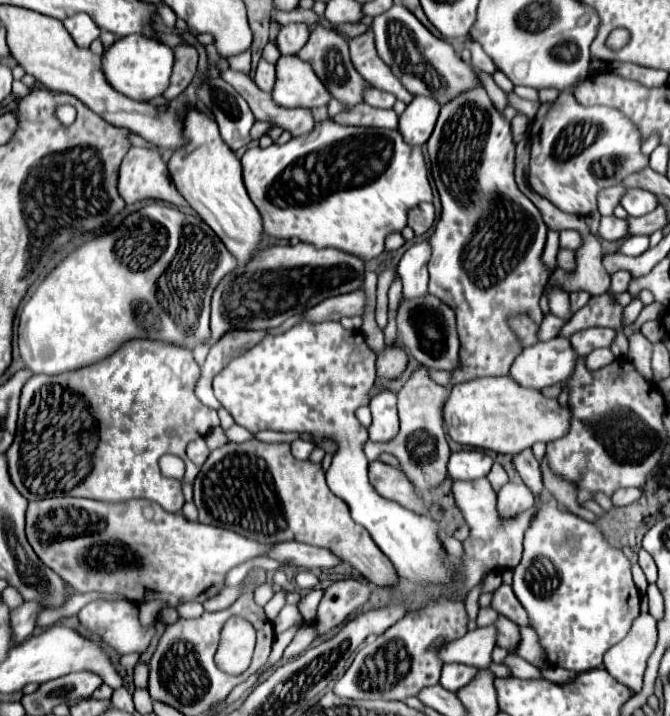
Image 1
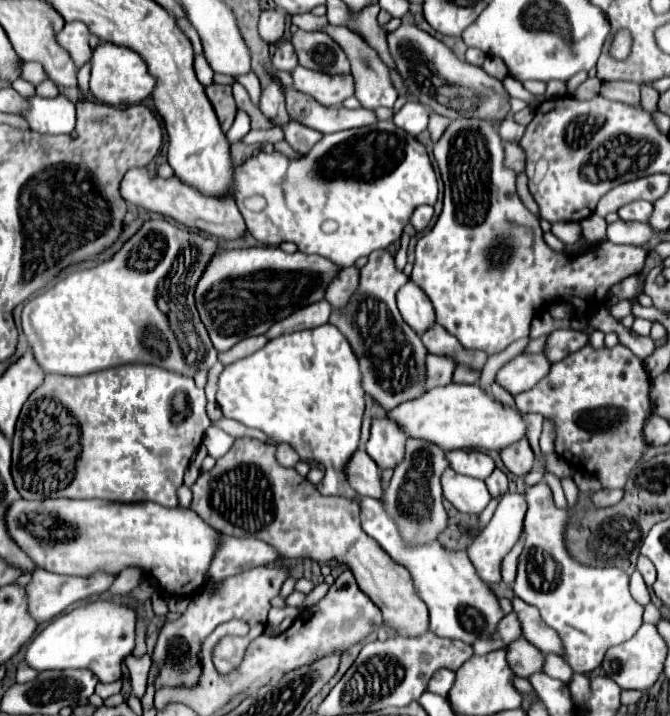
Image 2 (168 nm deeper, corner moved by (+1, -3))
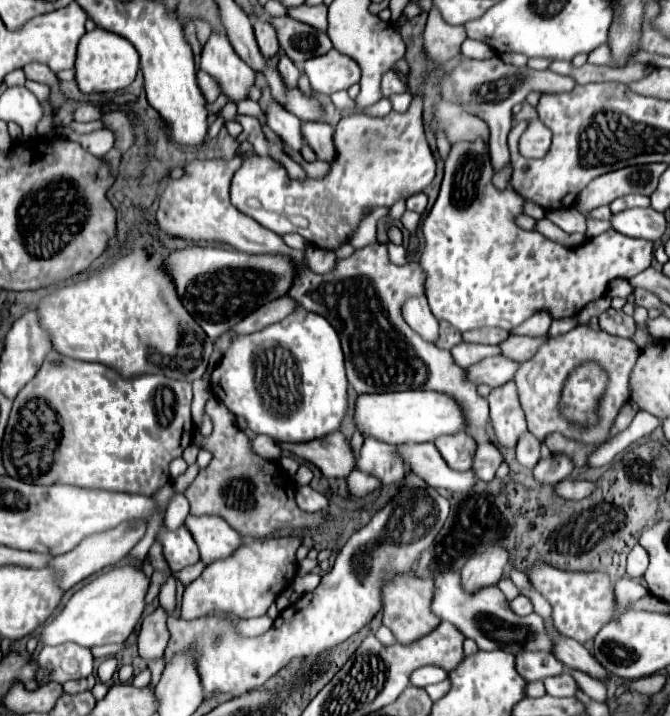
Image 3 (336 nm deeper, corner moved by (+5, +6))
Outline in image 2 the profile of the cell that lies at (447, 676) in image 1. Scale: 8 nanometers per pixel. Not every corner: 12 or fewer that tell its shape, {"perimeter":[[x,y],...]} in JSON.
{"perimeter":[[448,668],[438,670],[428,690],[446,698],[456,674]]}

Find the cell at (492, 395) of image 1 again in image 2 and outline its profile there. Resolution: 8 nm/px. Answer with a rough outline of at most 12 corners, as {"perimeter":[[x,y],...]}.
{"perimeter":[[448,384],[388,412],[444,450],[504,450],[528,436],[518,408]]}

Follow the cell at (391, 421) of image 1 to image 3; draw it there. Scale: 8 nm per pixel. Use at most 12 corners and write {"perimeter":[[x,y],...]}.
{"perimeter":[[370,437],[356,469],[400,485],[406,475],[396,447]]}

